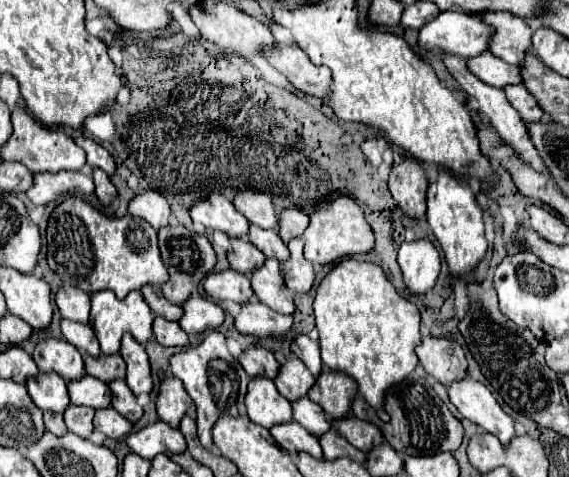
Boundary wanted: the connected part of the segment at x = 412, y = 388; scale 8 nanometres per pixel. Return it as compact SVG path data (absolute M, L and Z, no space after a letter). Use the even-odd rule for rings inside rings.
M409 376L407 380L389 388L385 396L385 410L391 416L389 422L383 422L361 396L355 396L351 410L359 420L375 424L395 450L397 450L397 432L399 432L399 450L403 456L431 456L441 452L455 452L463 442L461 422L441 402L441 398L435 394L431 384L417 376Z

